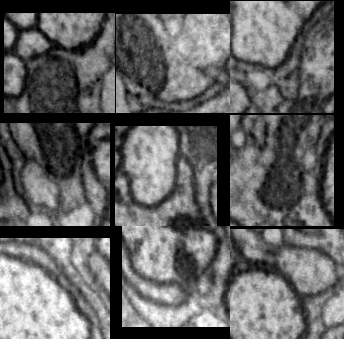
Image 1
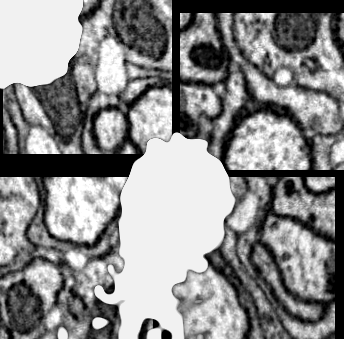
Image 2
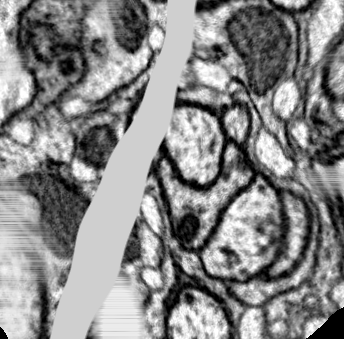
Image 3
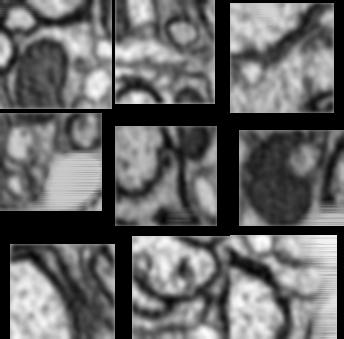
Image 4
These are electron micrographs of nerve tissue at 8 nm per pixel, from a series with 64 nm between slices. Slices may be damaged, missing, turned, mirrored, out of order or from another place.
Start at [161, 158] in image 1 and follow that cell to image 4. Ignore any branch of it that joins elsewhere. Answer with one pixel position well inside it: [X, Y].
[131, 143]

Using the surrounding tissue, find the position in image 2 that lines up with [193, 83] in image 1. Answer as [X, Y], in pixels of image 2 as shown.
[0, 251]

